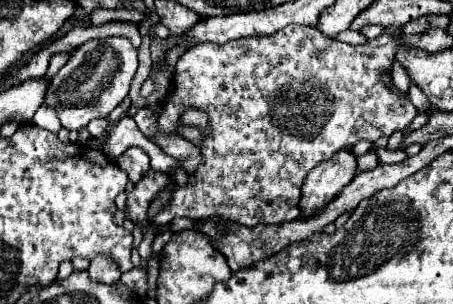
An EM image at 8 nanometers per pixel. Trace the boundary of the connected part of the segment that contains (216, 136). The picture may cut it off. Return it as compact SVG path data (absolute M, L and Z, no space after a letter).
M286 26L272 36L252 36L226 44L204 42L192 46L176 64L174 86L164 98L156 128L164 134L176 134L178 126L184 125L180 122L184 112L195 108L208 114L210 130L204 132L204 142L200 146L202 162L188 178L186 186L176 188L176 200L172 186L168 204L156 216L148 216L152 200L158 192L166 186L170 188L172 184L168 174L154 170L148 170L126 198L126 214L142 228L144 236L138 246L142 268L146 270L146 260L152 254L152 240L158 228L168 224L172 218L198 220L208 216L224 216L244 226L296 220L300 216L300 188L314 166L332 158L344 146L354 146L360 140L374 142L380 136L390 136L394 130L406 130L416 116L416 108L408 98L402 98L396 90L390 90L382 82L384 74L392 74L394 58L392 40L388 34L394 32L400 34L400 30L384 30L378 38L352 46L336 42L310 26Z

